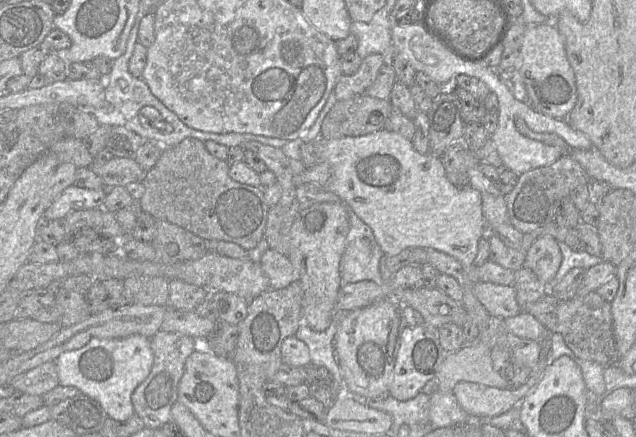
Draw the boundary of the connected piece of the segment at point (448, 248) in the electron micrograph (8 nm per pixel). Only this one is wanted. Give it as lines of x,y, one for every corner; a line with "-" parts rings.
381,129
363,136
344,137
325,141
322,147
320,161
327,162
331,169
331,177
325,188
329,192
336,194
341,199
342,203
345,204
345,206
351,207
353,212
372,229
375,240
383,251
384,255
394,256
407,248
434,249
457,259
466,272
474,264
474,259
478,252
478,242
488,233
488,226
482,212
481,194
470,185
463,189
458,189
453,184
451,184
451,182
446,177
441,156
437,156
431,152
420,154
414,149
412,141
406,139
396,132

